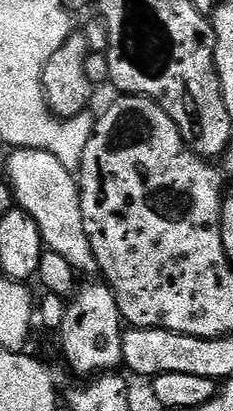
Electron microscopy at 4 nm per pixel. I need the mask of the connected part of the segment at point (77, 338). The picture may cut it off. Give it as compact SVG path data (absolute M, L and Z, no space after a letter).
M86 281L75 290L67 302L64 321L60 328L62 335L62 355L66 363L82 377L97 377L114 373L123 366L122 336L124 320L116 305L116 297L105 282Z

